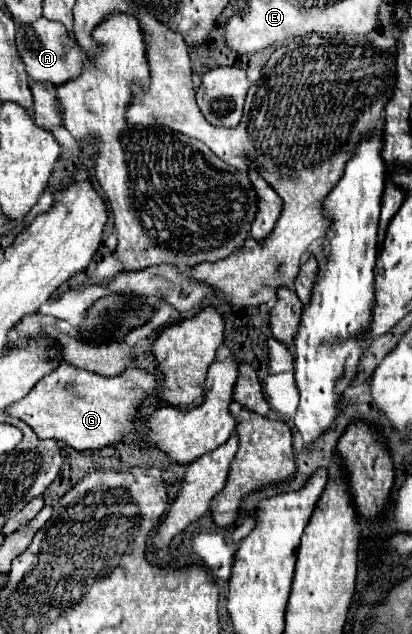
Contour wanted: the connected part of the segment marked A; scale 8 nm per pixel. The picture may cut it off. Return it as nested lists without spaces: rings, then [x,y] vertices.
[[[40,18],[30,26],[20,26],[20,32],[24,32],[24,34],[16,34],[16,46],[18,46],[20,58],[22,58],[30,78],[52,82],[52,84],[60,86],[64,82],[70,82],[72,78],[76,78],[82,72],[82,68],[84,68],[82,48],[78,46],[76,40],[70,38],[68,30],[64,26],[60,26],[60,22]]]

